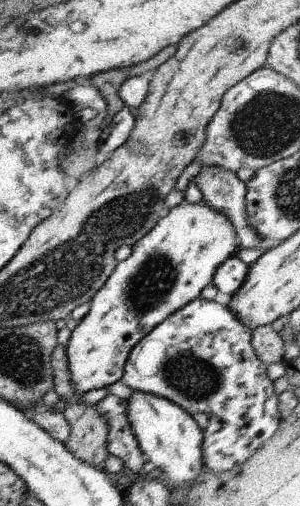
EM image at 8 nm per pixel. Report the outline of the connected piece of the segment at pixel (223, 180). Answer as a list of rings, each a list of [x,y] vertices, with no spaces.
[[[203,167],[192,180],[200,191],[201,200],[230,219],[238,247],[262,249],[269,245],[247,226],[245,182],[240,181],[236,173],[220,167]]]

